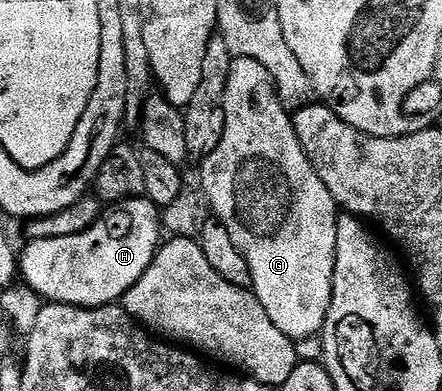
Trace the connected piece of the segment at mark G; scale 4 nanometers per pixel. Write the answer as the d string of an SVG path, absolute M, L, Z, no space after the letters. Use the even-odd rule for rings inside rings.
M246 58L233 59L231 72L227 72L227 84L221 101L221 113L225 116L225 127L223 128L223 136L219 140L219 148L215 148L215 152L211 152L200 163L201 186L205 189L206 198L204 201L206 203L209 201L213 205L212 217L221 222L223 228L227 228L227 236L231 236L231 240L235 243L235 248L239 248L243 260L247 260L247 268L251 272L251 280L253 281L251 287L253 295L257 297L259 304L263 304L263 312L267 312L271 324L275 328L279 328L279 332L283 332L294 340L318 337L325 329L327 312L331 308L335 252L337 251L337 216L339 213L337 201L331 196L331 192L327 192L327 184L323 184L323 180L319 180L319 172L315 172L311 160L307 160L307 156L299 144L299 138L295 136L290 111L277 95L277 86L273 83L273 77L269 75L267 68L263 68L263 64Z

